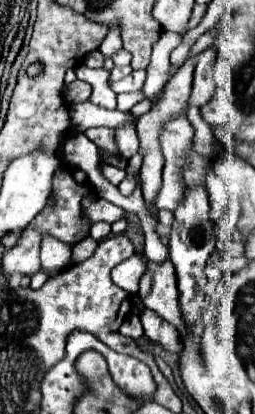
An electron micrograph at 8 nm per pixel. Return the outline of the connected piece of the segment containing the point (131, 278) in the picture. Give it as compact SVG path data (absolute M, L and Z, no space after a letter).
M136 252L134 256L130 256L130 260L114 266L112 280L114 280L114 284L124 288L126 292L136 294L138 292L138 280L142 278L142 272L146 272L146 268L148 268L146 258Z

